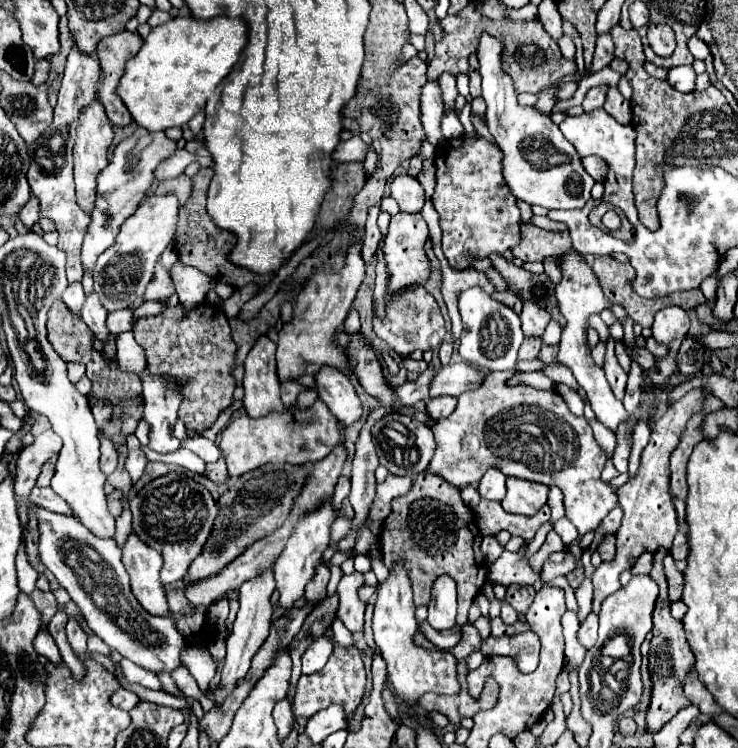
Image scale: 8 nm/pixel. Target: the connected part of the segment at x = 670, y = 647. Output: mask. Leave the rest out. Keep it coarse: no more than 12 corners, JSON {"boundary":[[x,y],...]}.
{"boundary":[[665,549],[649,573],[659,585],[649,651],[653,697],[647,729],[659,731],[691,701],[693,663],[681,621],[669,615]]}

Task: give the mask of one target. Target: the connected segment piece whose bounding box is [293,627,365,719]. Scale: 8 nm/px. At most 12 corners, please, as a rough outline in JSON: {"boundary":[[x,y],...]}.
{"boundary":[[337,645],[321,671],[299,677],[293,715],[341,705],[351,719],[365,693],[359,649]]}

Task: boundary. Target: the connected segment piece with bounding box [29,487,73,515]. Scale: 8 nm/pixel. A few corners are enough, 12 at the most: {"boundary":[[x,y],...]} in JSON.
{"boundary":[[35,487],[29,499],[49,511],[73,515],[71,507],[51,491]]}

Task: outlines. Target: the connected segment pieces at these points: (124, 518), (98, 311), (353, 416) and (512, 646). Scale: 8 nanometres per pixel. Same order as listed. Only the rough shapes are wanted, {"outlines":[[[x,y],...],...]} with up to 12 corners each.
{"outlines":[[[125,507],[115,521],[115,541],[120,548],[131,533],[131,511]],[[95,293],[85,297],[81,317],[95,337],[107,339],[107,311]],[[323,365],[315,373],[319,399],[345,427],[361,417],[347,373]],[[535,631],[487,637],[483,655],[509,655],[533,673],[541,641]]]}

